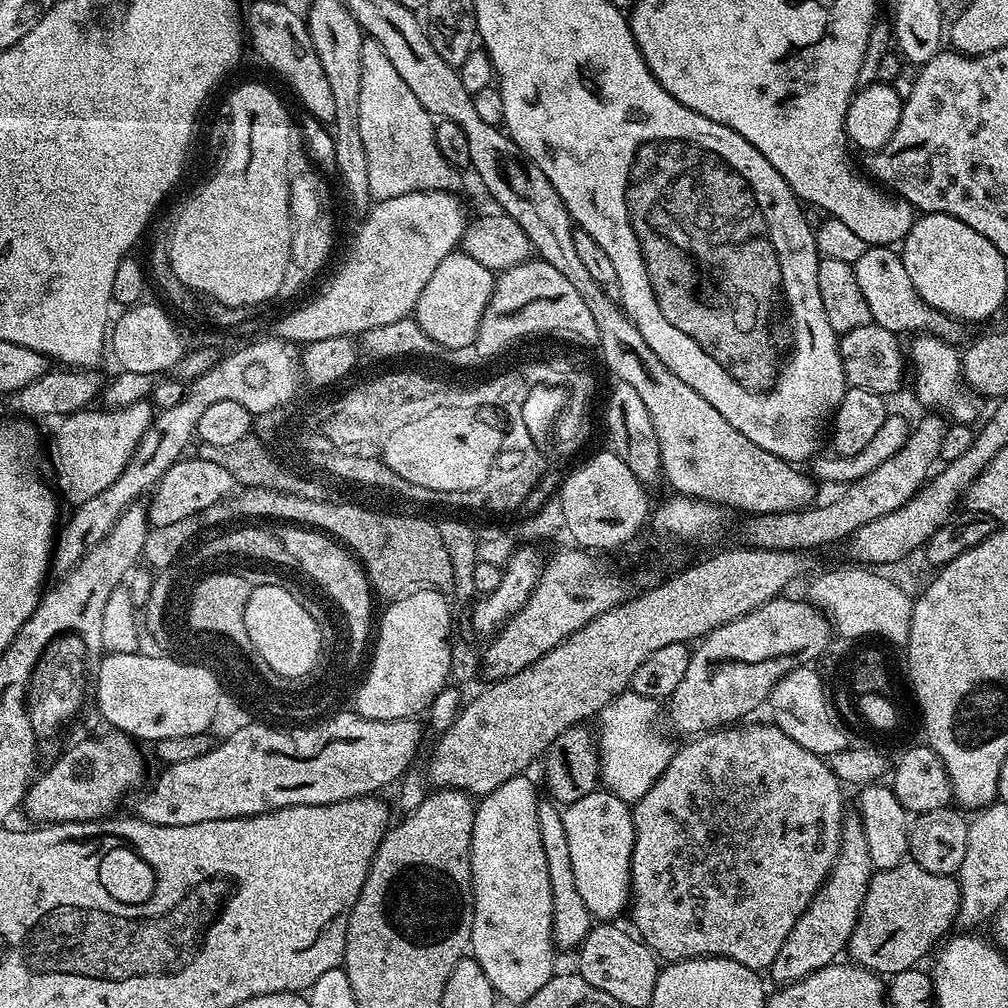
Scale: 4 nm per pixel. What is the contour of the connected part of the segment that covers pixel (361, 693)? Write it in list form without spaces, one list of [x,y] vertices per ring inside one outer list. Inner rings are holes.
[[[435,588],[430,590],[422,590],[421,592],[415,592],[410,594],[406,598],[401,600],[391,601],[387,605],[388,608],[384,612],[384,617],[379,617],[378,628],[380,624],[380,637],[375,637],[374,648],[376,644],[376,653],[372,656],[372,665],[368,668],[368,673],[363,673],[362,679],[359,681],[357,690],[356,690],[356,713],[362,718],[370,718],[371,720],[407,720],[409,718],[419,717],[421,714],[420,711],[439,694],[440,691],[444,688],[444,683],[449,683],[450,673],[452,670],[452,644],[450,641],[453,639],[452,636],[452,612],[448,609],[448,599],[449,597],[443,592],[436,591]]]

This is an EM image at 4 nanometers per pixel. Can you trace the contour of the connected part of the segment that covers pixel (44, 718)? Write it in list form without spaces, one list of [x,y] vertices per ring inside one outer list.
[[[72,633],[56,636],[47,644],[46,650],[39,656],[32,671],[31,682],[26,693],[26,703],[29,707],[31,728],[37,739],[44,741],[54,737],[62,724],[71,720],[79,713],[85,703],[86,682],[89,683],[87,644],[83,637]]]

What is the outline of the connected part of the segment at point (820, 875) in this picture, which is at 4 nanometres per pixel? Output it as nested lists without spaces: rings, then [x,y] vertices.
[[[774,722],[767,723],[725,726],[689,739],[681,748],[679,745],[673,751],[670,766],[662,770],[654,786],[650,786],[650,790],[646,790],[646,794],[642,794],[642,798],[631,805],[634,822],[631,927],[635,935],[661,961],[692,960],[695,956],[725,956],[734,962],[742,962],[742,966],[747,968],[771,969],[774,958],[778,958],[778,950],[782,950],[782,942],[786,942],[786,938],[790,938],[790,930],[794,930],[794,922],[798,922],[798,918],[834,866],[840,849],[840,831],[846,815],[844,796],[840,793],[840,780],[830,770],[825,757],[798,746],[798,742],[794,742],[794,738],[790,738],[790,734],[786,734]]]

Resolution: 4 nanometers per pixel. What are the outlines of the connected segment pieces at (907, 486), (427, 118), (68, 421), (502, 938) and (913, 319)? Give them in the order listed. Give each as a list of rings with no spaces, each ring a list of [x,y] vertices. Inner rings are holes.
[[[924,415],[928,416],[922,417],[917,424],[911,425],[906,446],[902,446],[902,450],[898,450],[894,458],[882,462],[878,470],[870,470],[870,474],[847,485],[841,491],[844,492],[841,496],[834,497],[829,504],[817,503],[815,506],[801,508],[794,512],[749,515],[740,524],[739,543],[745,548],[805,553],[808,548],[832,544],[835,540],[847,541],[858,529],[866,526],[866,522],[874,522],[874,518],[882,518],[898,510],[906,502],[910,502],[910,498],[915,496],[929,479],[933,471],[932,463],[940,460],[942,434],[946,427],[943,415]]]
[[[366,38],[362,42],[362,87],[358,93],[358,130],[362,134],[362,146],[366,146],[366,163],[370,170],[369,197],[373,201],[398,198],[398,194],[411,192],[452,192],[455,189],[457,169],[442,158],[436,141],[434,117],[414,98],[410,86],[402,82],[402,74],[394,70],[386,50],[378,42]]]
[[[147,399],[134,402],[125,408],[108,408],[104,412],[92,412],[96,410],[85,410],[82,412],[72,412],[63,421],[60,433],[56,436],[56,441],[52,444],[52,472],[56,475],[55,487],[59,495],[69,500],[72,506],[82,502],[90,502],[94,494],[102,494],[106,486],[114,483],[114,478],[126,470],[138,442],[142,442],[142,434],[151,426],[154,419],[154,408]]]
[[[524,774],[510,778],[476,804],[470,854],[474,898],[470,956],[482,966],[486,978],[490,978],[490,986],[497,997],[516,1006],[524,1005],[548,984],[558,955],[552,939],[550,876],[546,874],[546,854],[542,854],[542,834],[538,834],[538,795],[528,778]]]
[[[868,246],[852,269],[854,278],[858,278],[862,298],[866,298],[866,306],[870,306],[873,324],[897,334],[923,334],[955,346],[960,344],[961,321],[939,312],[937,308],[931,308],[921,298],[918,290],[914,290],[914,282],[910,282],[910,274],[906,274],[901,253],[895,247]]]

